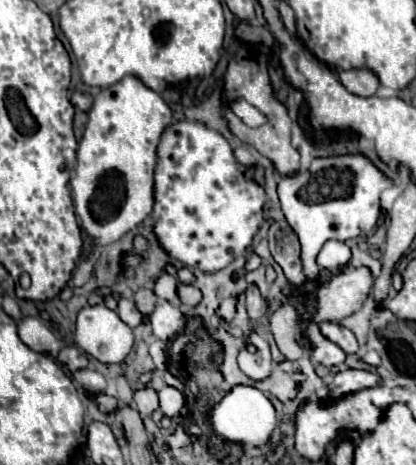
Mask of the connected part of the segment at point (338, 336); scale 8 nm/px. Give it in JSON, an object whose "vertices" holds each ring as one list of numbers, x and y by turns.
{"vertices":[[322,323,320,329,322,329,324,337,328,337,336,345,340,345,346,353,360,351,360,345,358,345,358,341,356,341,356,337,354,337,354,333,350,329,340,327,338,323]]}

